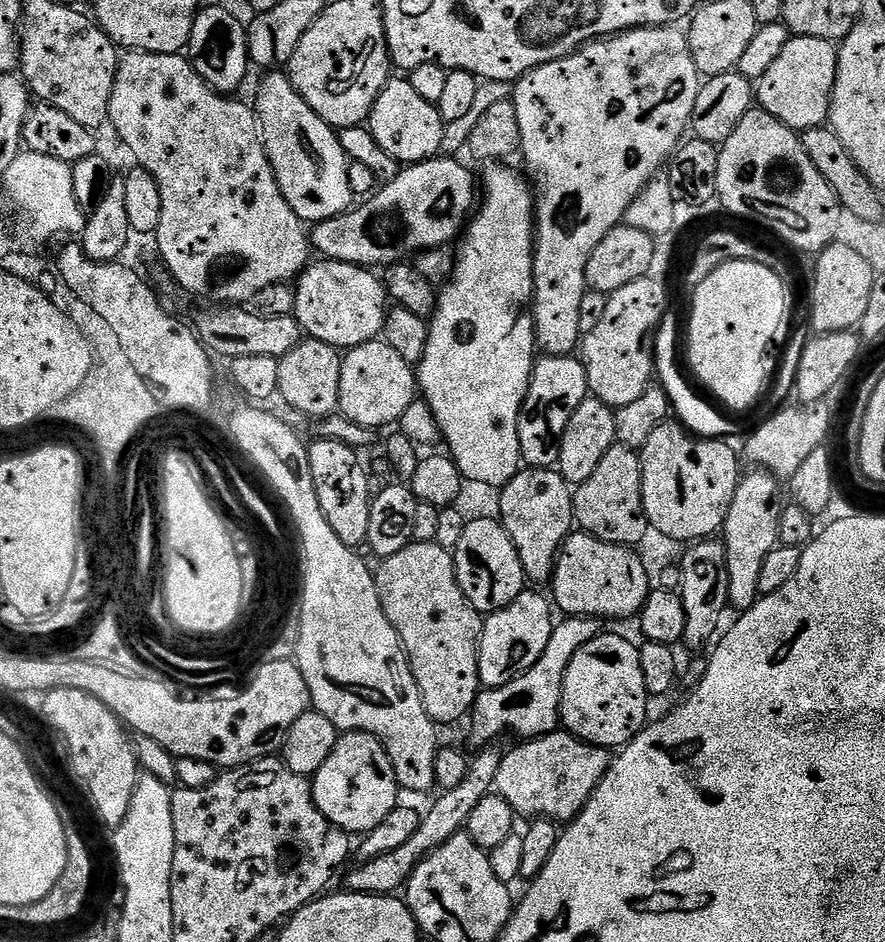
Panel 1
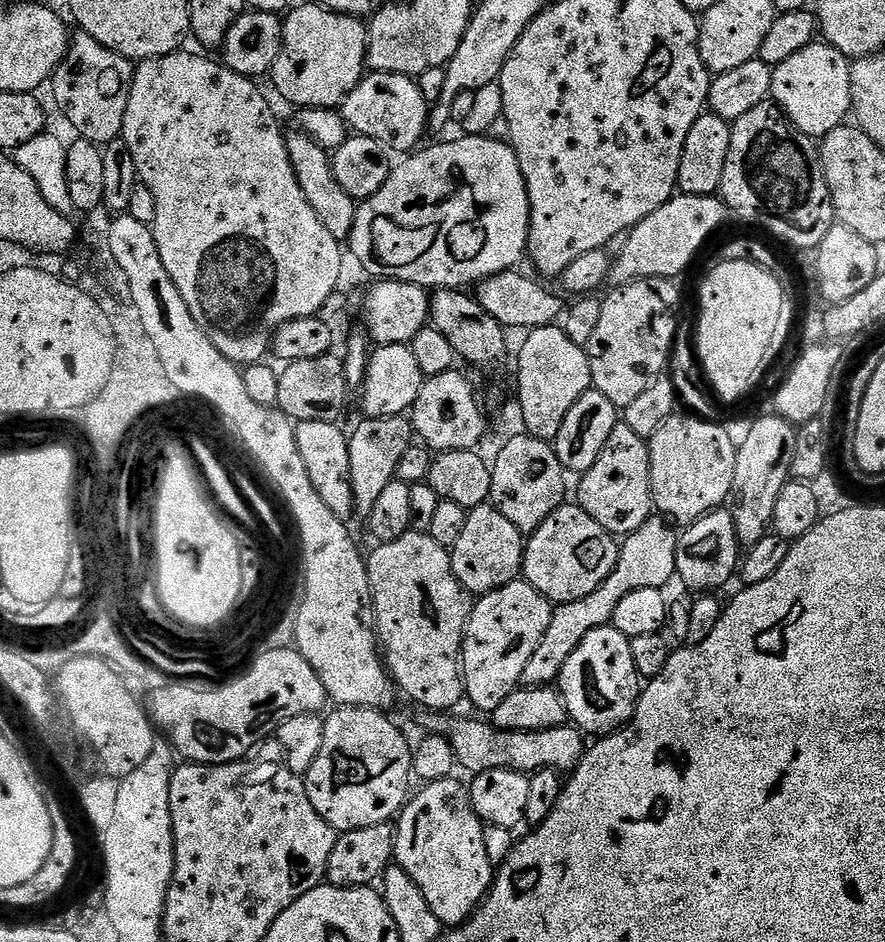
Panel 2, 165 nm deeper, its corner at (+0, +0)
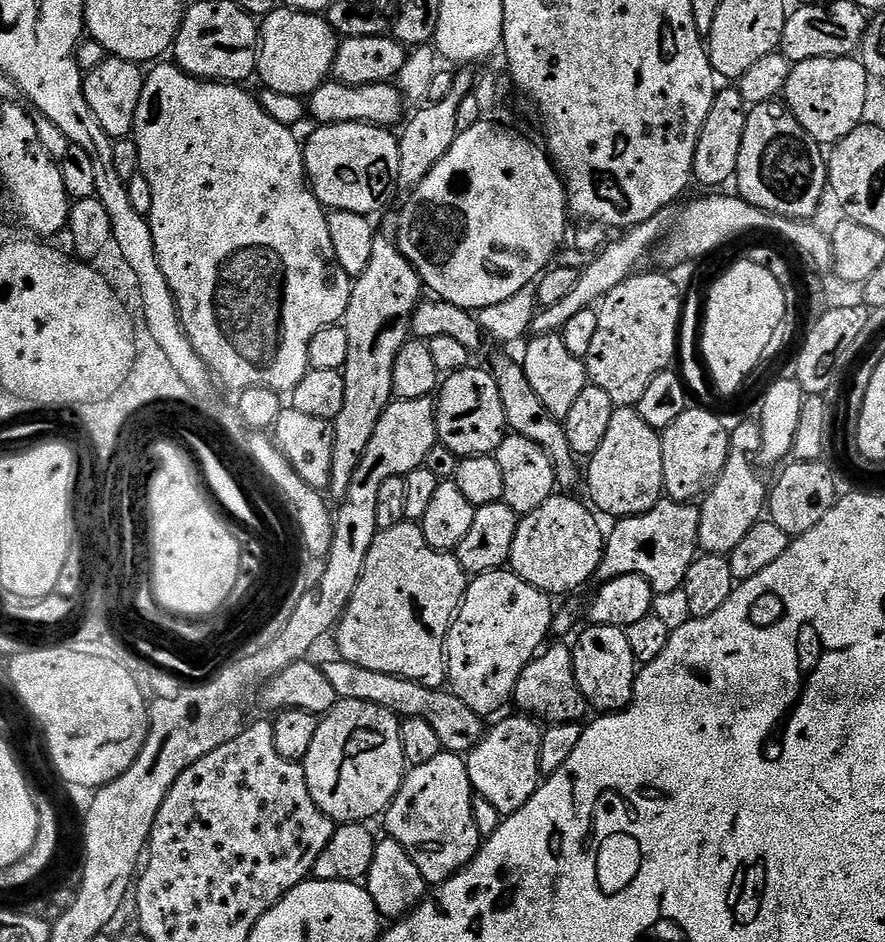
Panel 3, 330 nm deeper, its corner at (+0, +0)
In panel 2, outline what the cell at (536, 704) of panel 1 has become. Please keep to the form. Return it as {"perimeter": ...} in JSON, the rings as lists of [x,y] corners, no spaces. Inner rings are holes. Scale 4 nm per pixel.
{"perimeter":[[[659,514],[653,515],[641,528],[623,537],[618,562],[610,578],[606,578],[606,582],[602,582],[602,586],[598,586],[594,594],[586,594],[586,598],[578,602],[553,607],[550,626],[546,626],[546,634],[542,634],[542,642],[538,642],[538,650],[534,650],[530,662],[526,662],[526,670],[520,679],[521,685],[555,685],[559,681],[562,666],[566,666],[566,658],[570,658],[570,654],[578,650],[582,638],[586,638],[590,630],[611,625],[614,608],[618,606],[618,602],[622,602],[622,598],[626,598],[626,594],[631,594],[634,590],[667,589],[667,584],[676,576],[677,539],[677,529]]]}

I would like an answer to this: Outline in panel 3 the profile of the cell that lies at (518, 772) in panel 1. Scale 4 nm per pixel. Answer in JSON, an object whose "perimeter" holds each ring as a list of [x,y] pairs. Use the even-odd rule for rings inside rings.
{"perimeter":[[[335,658],[323,665],[326,679],[334,686],[337,697],[342,700],[365,700],[374,706],[382,706],[401,718],[422,717],[438,733],[438,742],[446,752],[467,754],[480,743],[486,732],[485,721],[466,702],[452,695],[451,691],[427,688],[413,680],[403,680],[400,676],[382,674],[378,670],[366,670],[354,662]]]}

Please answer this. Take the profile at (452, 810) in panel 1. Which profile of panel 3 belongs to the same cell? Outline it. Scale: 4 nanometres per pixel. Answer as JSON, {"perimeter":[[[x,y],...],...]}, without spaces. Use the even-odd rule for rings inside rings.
{"perimeter":[[[564,642],[552,643],[549,643],[528,663],[526,670],[522,670],[516,683],[514,704],[520,707],[517,709],[521,713],[527,714],[548,726],[580,724],[583,721],[583,716],[589,715],[590,709],[576,681],[572,648],[569,645],[564,645]]]}

